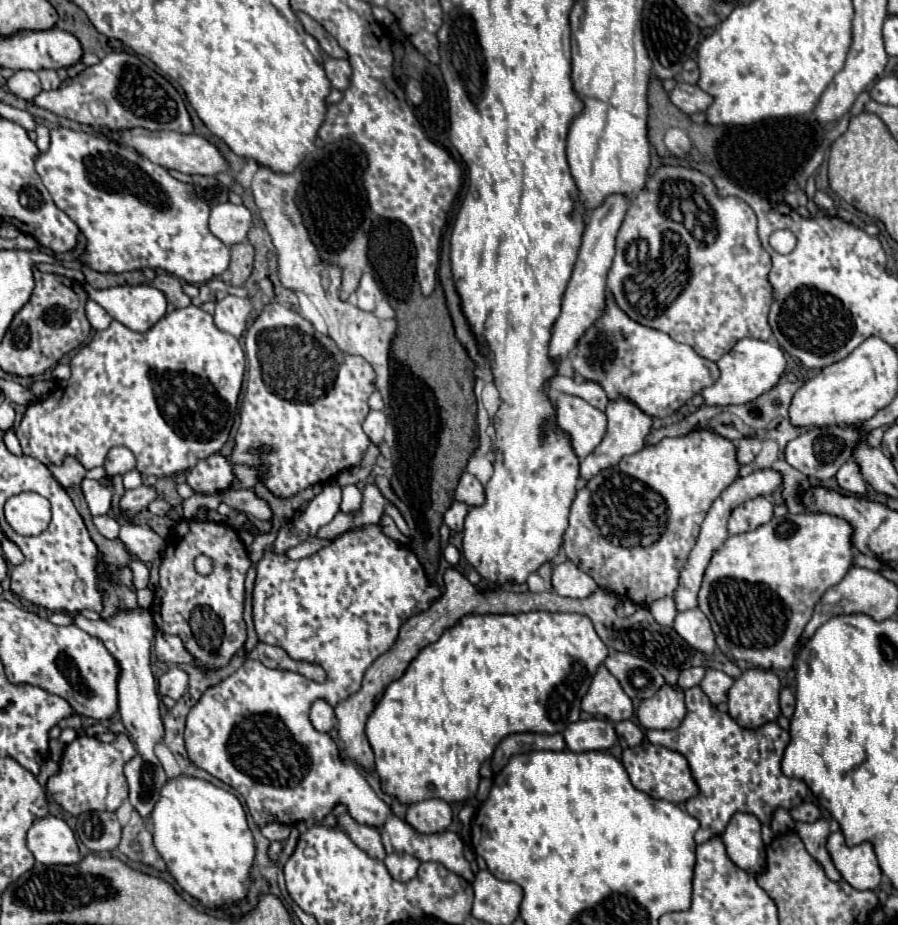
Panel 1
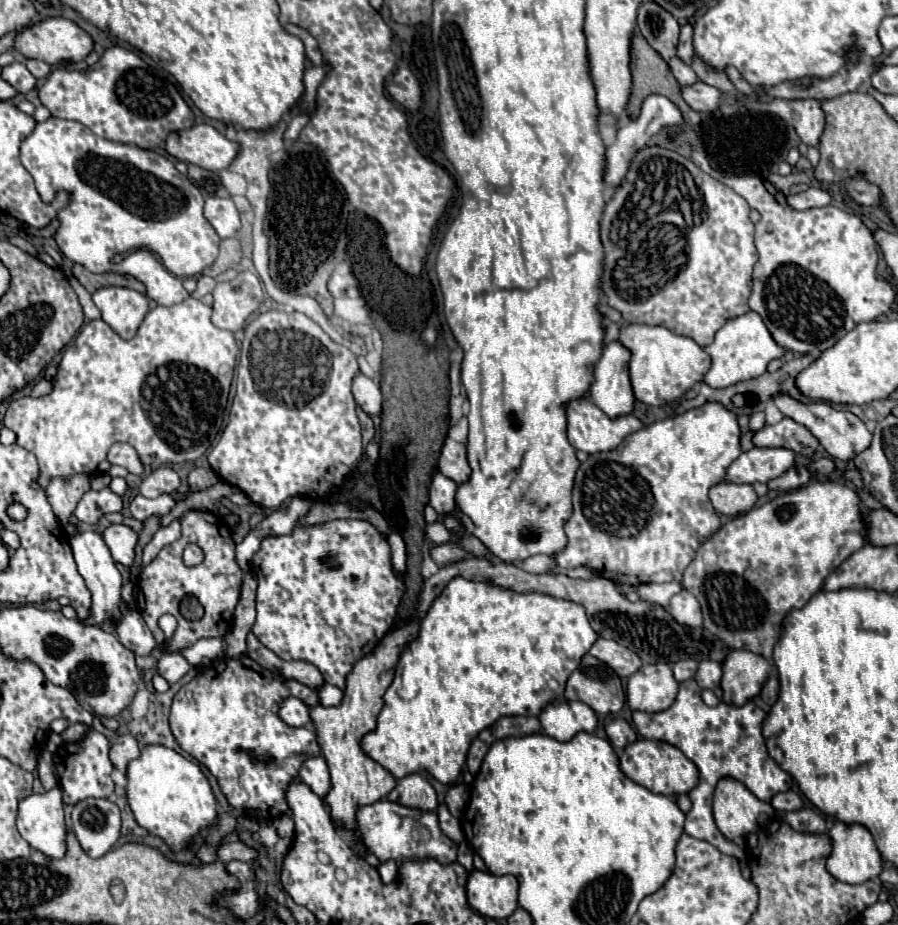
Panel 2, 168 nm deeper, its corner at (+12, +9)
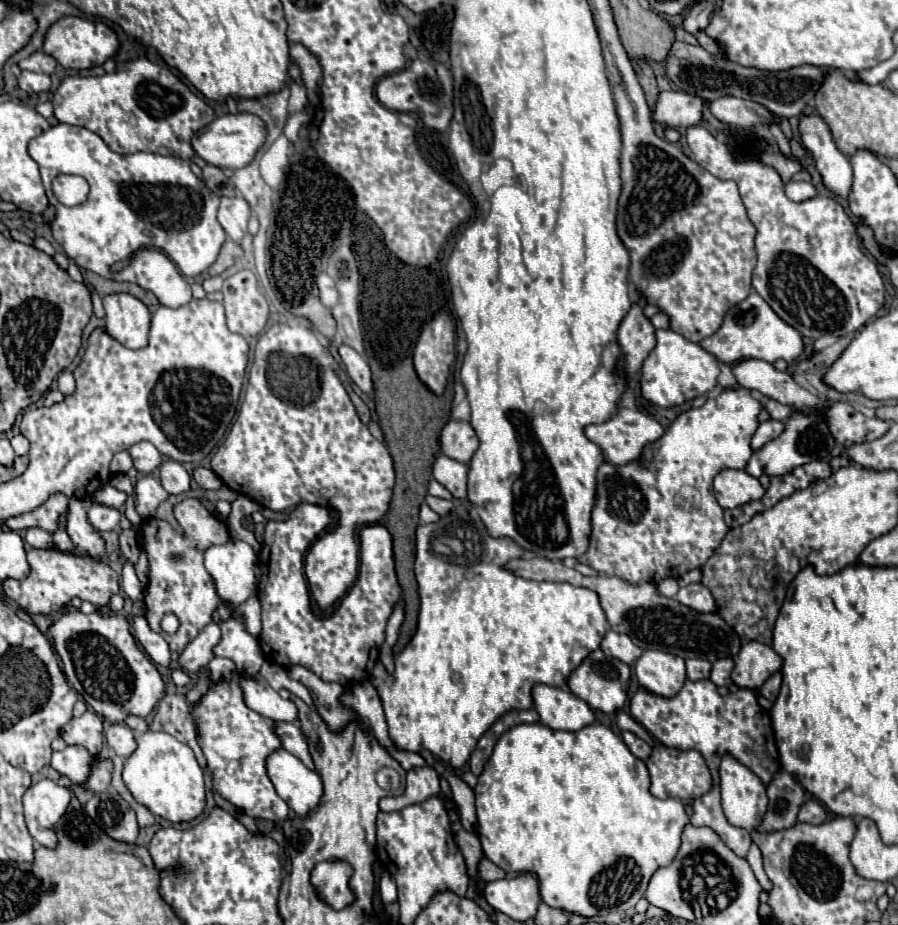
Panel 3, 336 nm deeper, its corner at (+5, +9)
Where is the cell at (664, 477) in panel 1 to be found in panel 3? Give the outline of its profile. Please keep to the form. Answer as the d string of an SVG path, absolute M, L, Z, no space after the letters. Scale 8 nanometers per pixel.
M721 391L715 399L707 399L703 407L693 407L681 413L665 429L663 437L649 445L645 459L627 465L613 465L609 461L601 463L597 469L589 547L577 561L597 569L599 573L621 577L631 583L657 583L667 577L679 579L691 569L701 567L729 531L723 521L723 509L713 495L713 477L723 469L743 469L751 459L751 437L759 425L759 411L761 403L751 395L751 391Z

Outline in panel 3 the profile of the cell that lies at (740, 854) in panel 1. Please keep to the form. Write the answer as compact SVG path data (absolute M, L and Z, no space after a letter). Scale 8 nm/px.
M725 755L719 767L721 773L721 805L727 821L735 827L753 831L761 825L767 811L765 785L745 765Z

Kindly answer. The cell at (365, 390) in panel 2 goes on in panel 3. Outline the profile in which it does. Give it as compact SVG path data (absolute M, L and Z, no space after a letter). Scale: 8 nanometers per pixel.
M347 345L339 347L339 357L349 373L349 379L367 395L371 395L375 391L373 387L373 377L371 377L371 369L369 363L365 361L365 357L361 357L357 351L353 351Z

